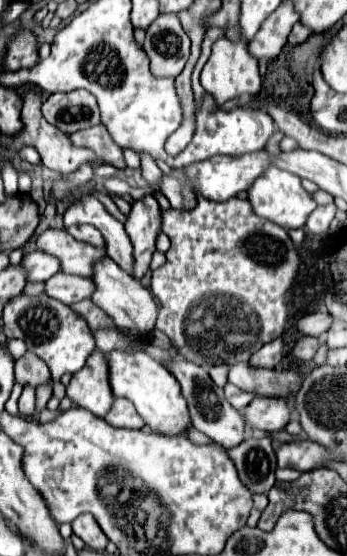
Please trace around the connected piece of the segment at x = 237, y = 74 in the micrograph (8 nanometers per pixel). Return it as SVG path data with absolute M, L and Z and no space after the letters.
M221 37L213 43L213 51L209 61L205 63L201 71L201 85L207 93L213 93L213 99L217 105L223 105L225 101L239 97L243 93L255 95L261 89L261 75L257 59L249 53L249 47L245 41L231 41L227 37Z

